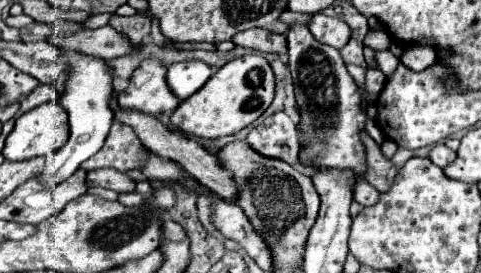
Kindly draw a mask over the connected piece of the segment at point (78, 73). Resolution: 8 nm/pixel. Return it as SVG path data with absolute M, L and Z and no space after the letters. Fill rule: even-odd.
M61 49L61 55L71 65L71 69L67 73L69 75L67 89L59 97L59 103L69 113L71 135L69 135L69 141L53 155L53 159L45 163L45 169L39 175L43 185L59 185L71 173L75 173L83 161L93 157L103 147L109 127L113 125L113 111L109 107L109 99L113 93L113 75L111 75L111 69L107 67L107 63L97 57L89 57L89 55L67 51L67 49Z

